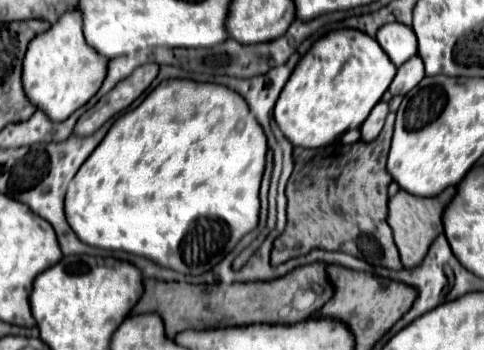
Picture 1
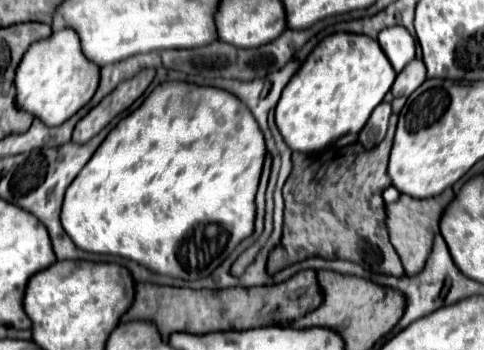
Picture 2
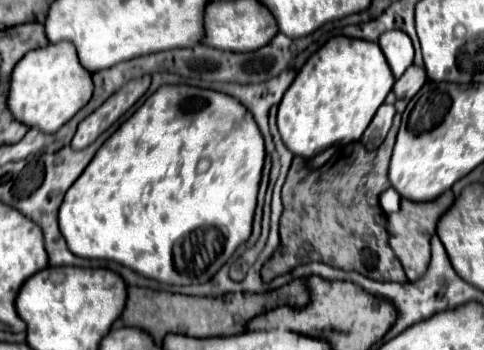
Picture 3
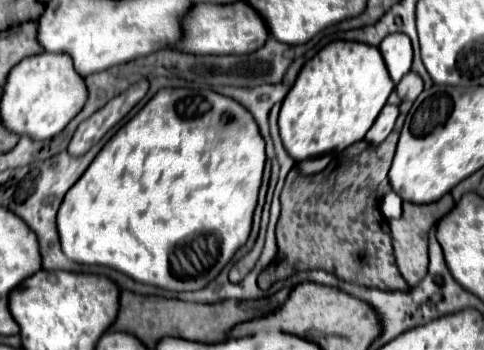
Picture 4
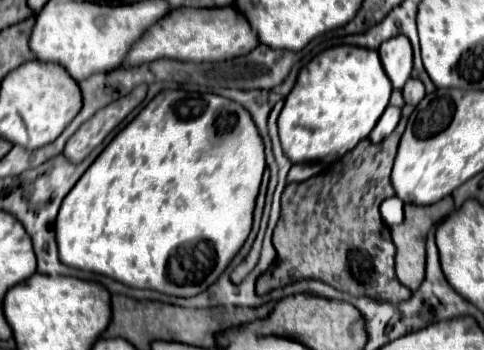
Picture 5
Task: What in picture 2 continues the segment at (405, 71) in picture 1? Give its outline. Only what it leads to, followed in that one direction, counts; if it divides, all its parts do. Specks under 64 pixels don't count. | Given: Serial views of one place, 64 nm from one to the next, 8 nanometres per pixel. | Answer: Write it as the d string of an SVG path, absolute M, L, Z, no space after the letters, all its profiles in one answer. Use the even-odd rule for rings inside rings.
M412 60L412 64L408 64L408 68L404 68L404 72L400 72L396 76L396 82L394 82L390 92L394 96L410 96L424 80L426 80L424 62L422 60Z

